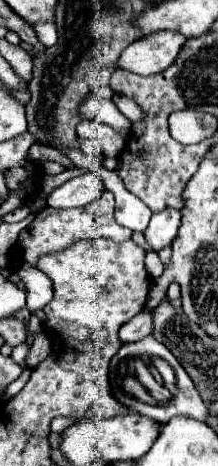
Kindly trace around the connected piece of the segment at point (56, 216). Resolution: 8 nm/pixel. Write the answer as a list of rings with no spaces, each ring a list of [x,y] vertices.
[[[104,189],[100,197],[94,201],[94,205],[78,207],[78,209],[44,209],[37,213],[31,223],[32,229],[25,228],[20,232],[20,245],[24,247],[24,259],[36,267],[38,259],[44,253],[64,251],[76,241],[92,241],[92,239],[110,239],[110,241],[130,241],[132,231],[126,227],[120,227],[114,221],[114,195]]]

